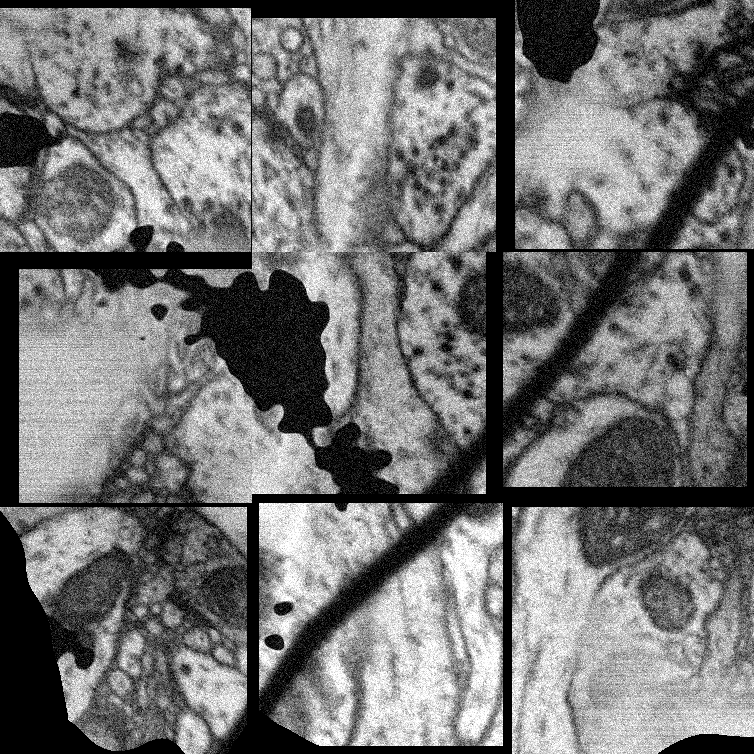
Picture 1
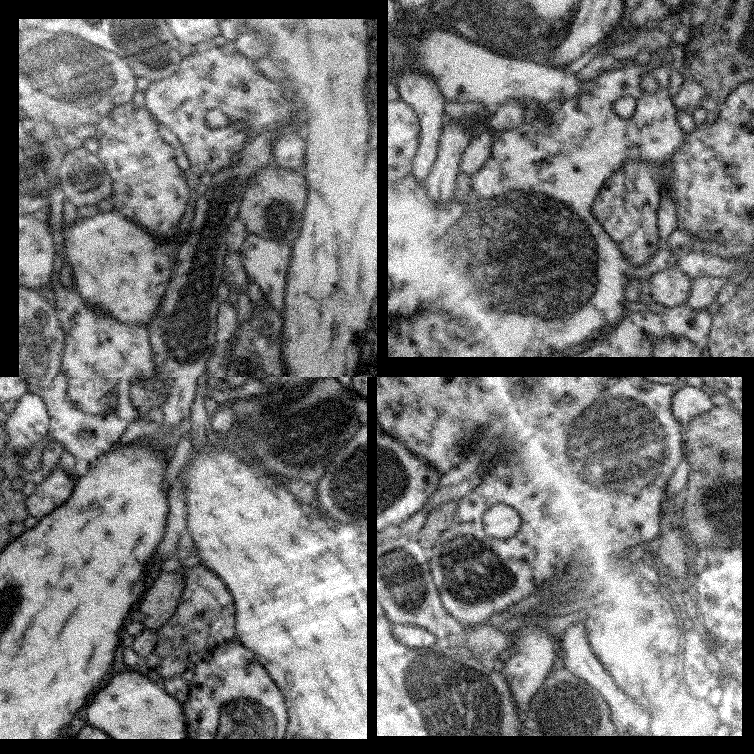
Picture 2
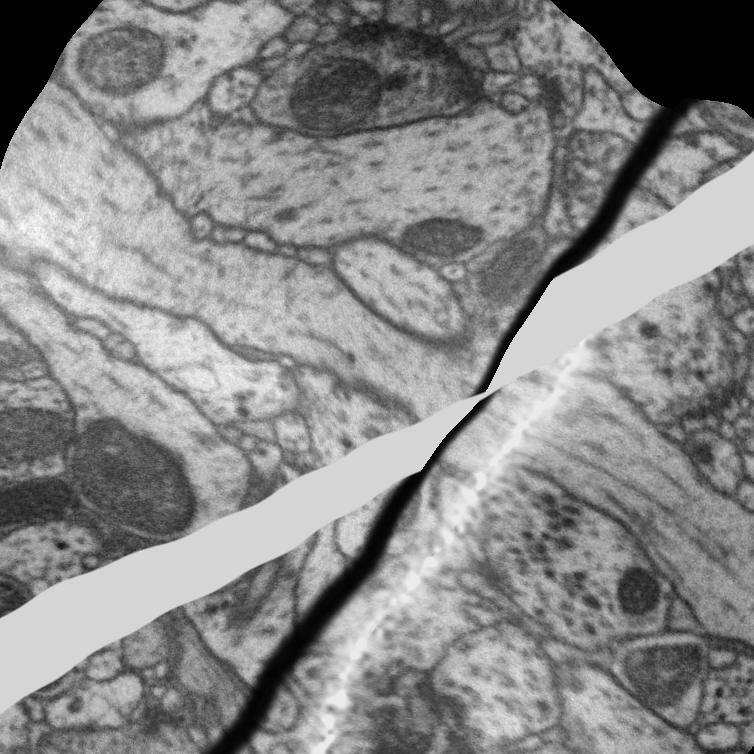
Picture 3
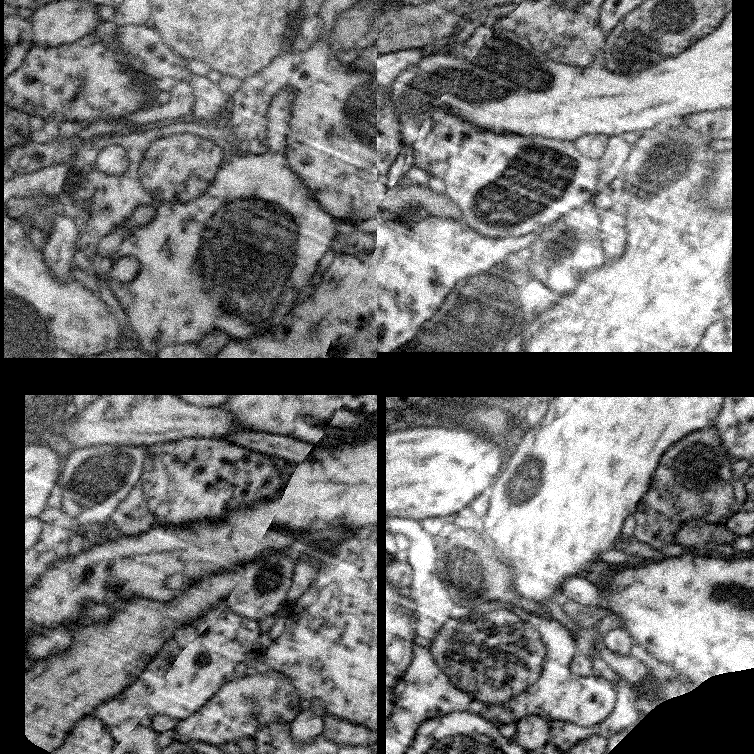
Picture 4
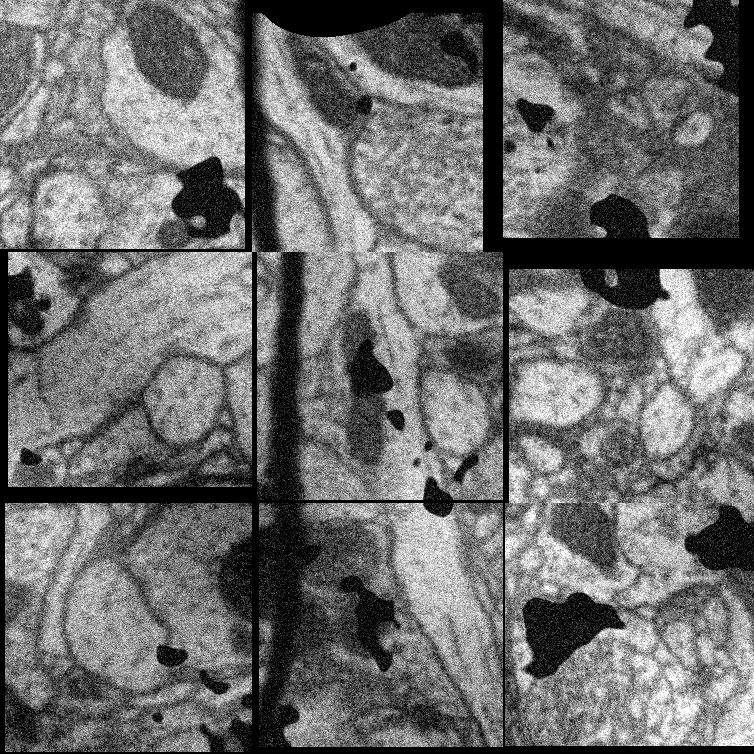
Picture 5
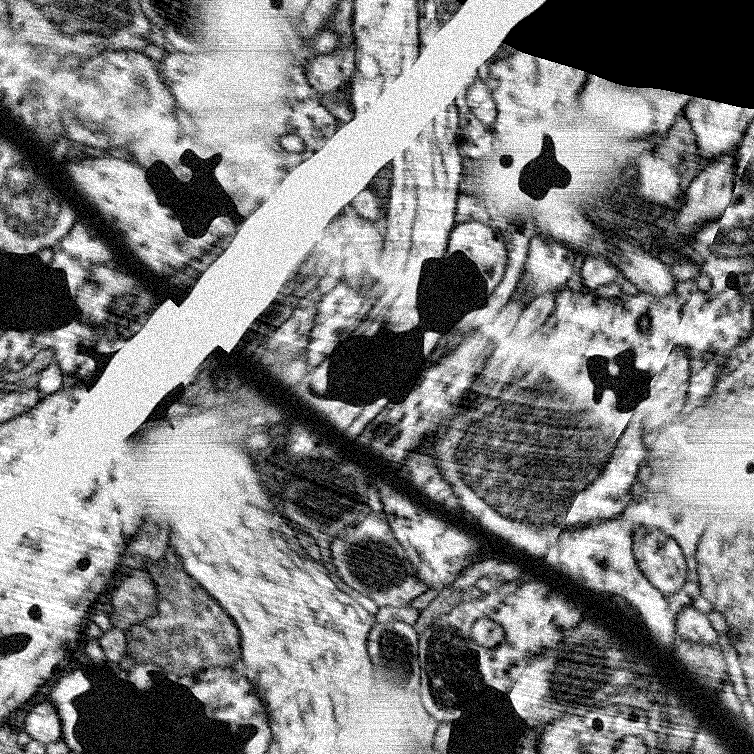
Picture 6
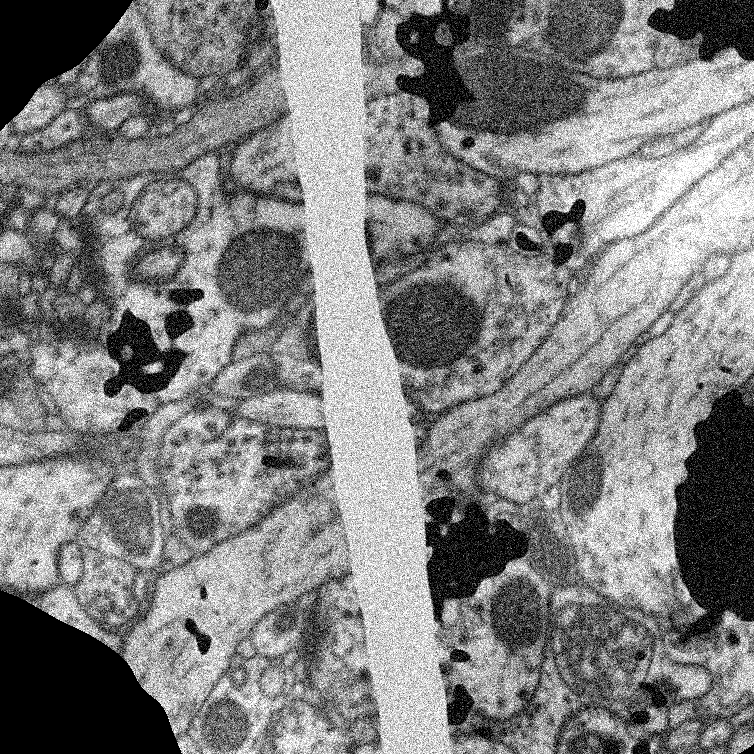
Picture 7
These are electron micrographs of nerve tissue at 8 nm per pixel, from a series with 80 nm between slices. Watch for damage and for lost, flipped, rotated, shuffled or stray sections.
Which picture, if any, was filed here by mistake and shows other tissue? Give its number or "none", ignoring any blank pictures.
5

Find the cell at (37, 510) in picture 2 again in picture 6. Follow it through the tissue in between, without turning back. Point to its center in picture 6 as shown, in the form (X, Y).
(7, 407)

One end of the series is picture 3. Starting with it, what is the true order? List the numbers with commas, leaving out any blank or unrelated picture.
3, 7, 1, 4, 6, 2

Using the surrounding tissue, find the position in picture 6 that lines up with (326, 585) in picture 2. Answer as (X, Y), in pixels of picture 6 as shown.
(335, 640)

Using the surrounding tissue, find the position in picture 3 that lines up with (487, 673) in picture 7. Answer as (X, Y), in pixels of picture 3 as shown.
(679, 295)

